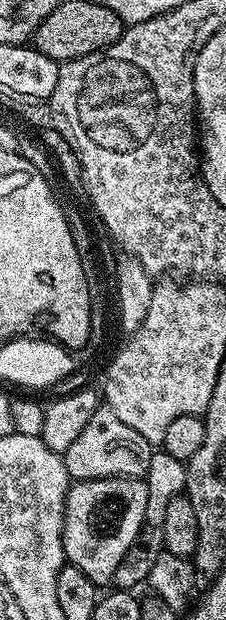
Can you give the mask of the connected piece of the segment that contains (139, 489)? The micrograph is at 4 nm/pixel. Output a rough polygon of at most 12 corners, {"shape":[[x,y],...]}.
{"shape":[[143,478],[72,481],[63,557],[110,583],[145,516]]}

